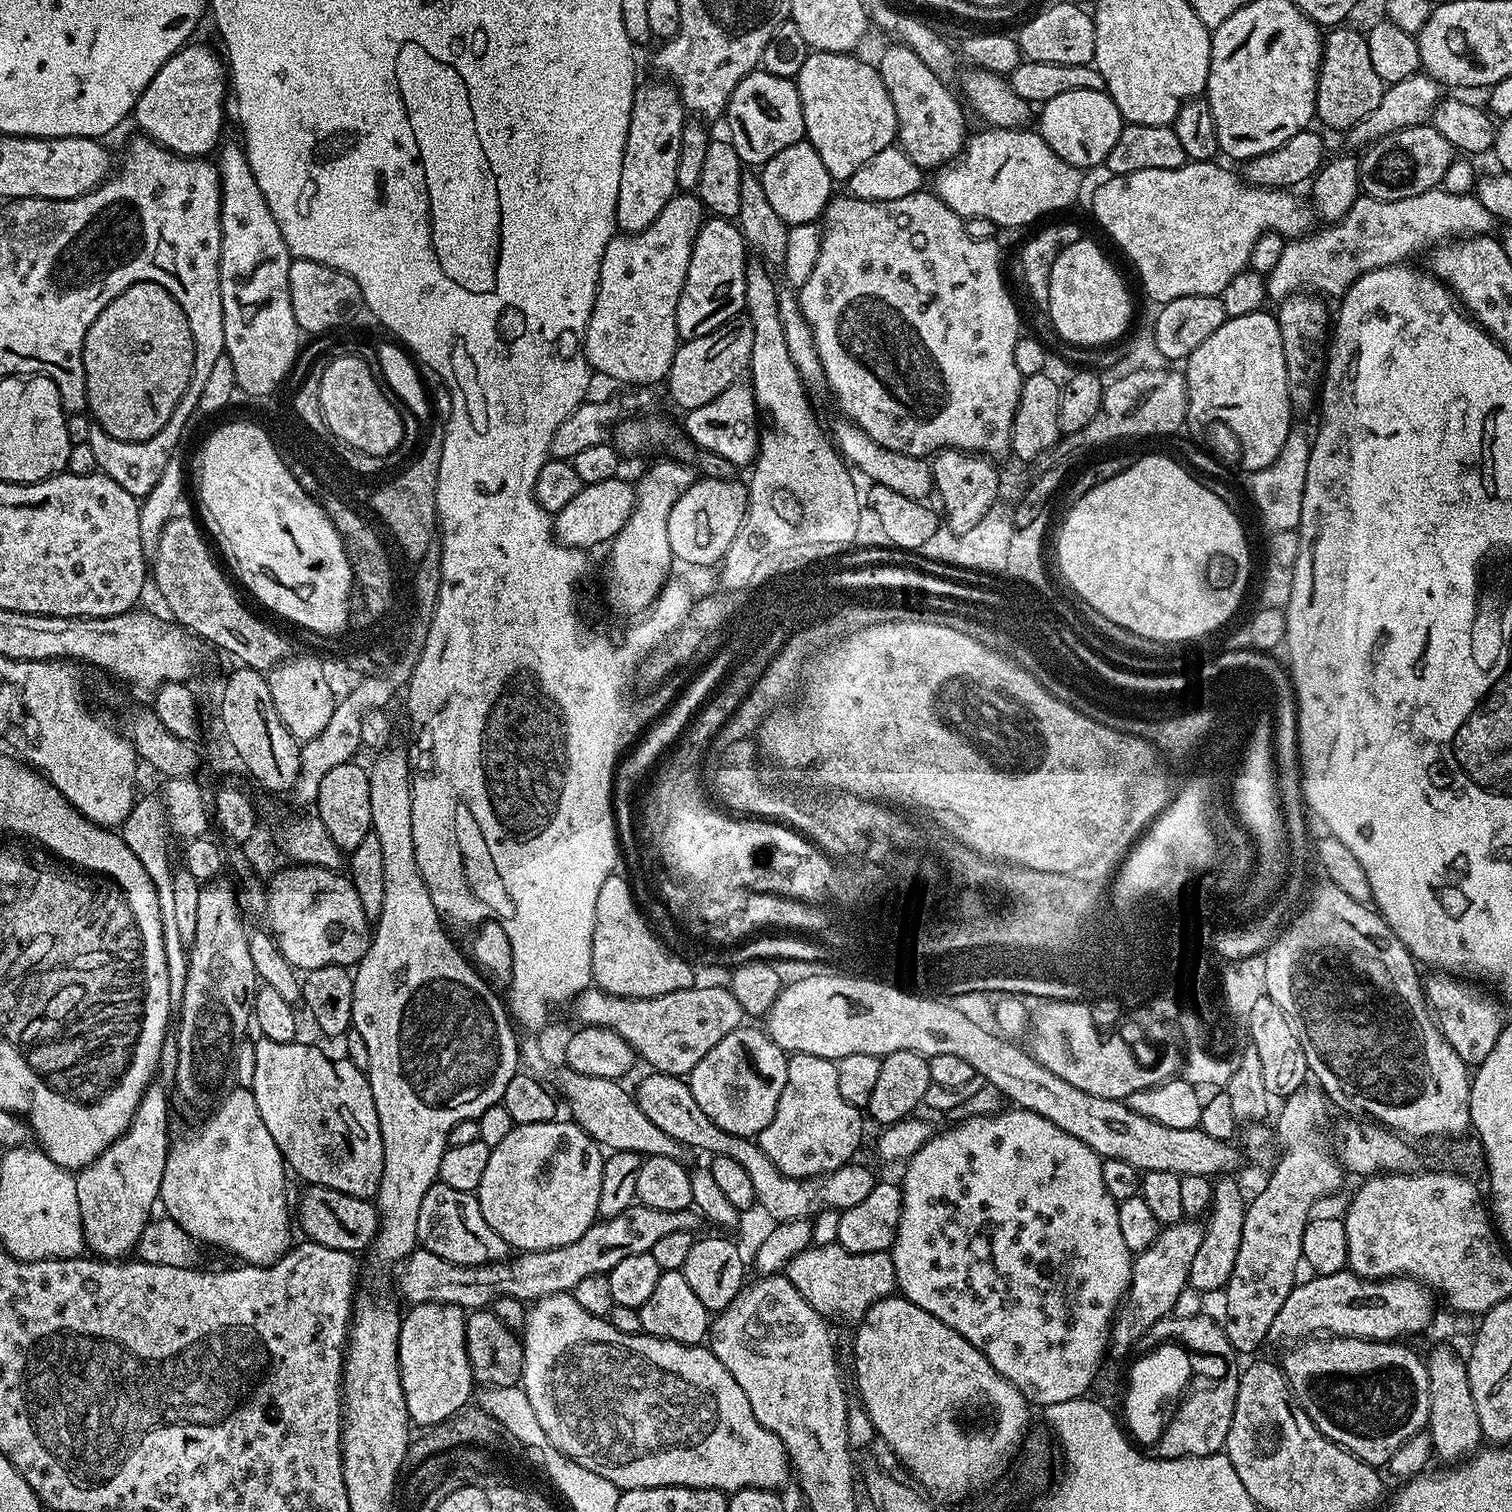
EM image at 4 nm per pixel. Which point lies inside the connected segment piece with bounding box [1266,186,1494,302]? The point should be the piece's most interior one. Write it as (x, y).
(1374, 233)

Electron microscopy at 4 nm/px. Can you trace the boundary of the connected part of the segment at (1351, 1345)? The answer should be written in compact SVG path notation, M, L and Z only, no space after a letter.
M1330 1336L1323 1338L1308 1338L1295 1346L1289 1347L1288 1352L1282 1359L1284 1376L1288 1379L1288 1384L1292 1387L1292 1392L1296 1396L1297 1402L1302 1406L1302 1410L1314 1422L1316 1429L1323 1436L1330 1438L1335 1444L1345 1448L1348 1452L1353 1452L1362 1462L1373 1466L1381 1466L1387 1462L1391 1456L1395 1457L1399 1453L1401 1446L1407 1442L1414 1434L1425 1431L1428 1415L1430 1414L1430 1378L1428 1377L1428 1365L1416 1352L1411 1352L1404 1345L1404 1342L1389 1342L1387 1340L1363 1340L1357 1336Z

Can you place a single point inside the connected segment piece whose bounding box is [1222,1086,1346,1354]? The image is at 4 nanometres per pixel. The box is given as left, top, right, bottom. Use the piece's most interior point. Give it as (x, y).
(1307, 1170)

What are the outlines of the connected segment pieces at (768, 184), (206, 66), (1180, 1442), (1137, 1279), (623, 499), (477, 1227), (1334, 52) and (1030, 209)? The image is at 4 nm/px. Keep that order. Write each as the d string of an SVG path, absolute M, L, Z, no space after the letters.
M807 139L800 140L794 146L786 146L786 150L778 150L774 158L762 165L758 175L767 201L774 206L782 222L789 226L816 224L823 217L824 209L834 195L832 176L826 170L822 158L818 158L818 150L814 150Z
M189 43L174 53L166 66L150 78L150 86L142 90L136 103L134 121L143 135L166 150L179 156L204 158L215 153L221 143L224 99L230 96L230 76L221 57L219 60L206 45L196 43Z
M1220 1380L1213 1388L1196 1392L1180 1409L1171 1413L1164 1432L1154 1445L1154 1452L1162 1459L1182 1459L1187 1456L1214 1455L1223 1449L1226 1434L1230 1434L1230 1422L1234 1418L1236 1380Z
M1187 1218L1178 1224L1169 1224L1156 1235L1156 1241L1150 1247L1135 1253L1127 1297L1119 1309L1118 1318L1112 1321L1110 1348L1113 1353L1124 1352L1131 1344L1138 1343L1140 1335L1154 1327L1179 1302L1184 1288L1189 1287L1190 1265L1205 1234L1205 1229L1198 1225L1195 1219Z
M623 478L586 484L568 505L562 506L562 510L555 513L552 531L556 539L568 548L592 550L595 544L607 545L616 537L618 530L622 530L626 524L626 518L630 518L635 505L635 487L631 483L627 484Z
M439 1182L432 1184L430 1190L426 1190L426 1198L422 1198L416 1239L419 1247L430 1250L430 1254L438 1254L438 1258L451 1264L471 1268L479 1264L498 1264L510 1256L508 1243L486 1222L479 1199L473 1193L454 1190Z
M1336 26L1323 37L1324 55L1320 58L1320 73L1316 83L1315 119L1321 120L1328 128L1353 128L1366 114L1382 102L1386 85L1378 78L1374 66L1370 63L1370 46L1363 31L1349 26Z
M991 126L983 130L973 131L960 155L943 168L935 169L934 195L950 210L965 218L989 220L1000 228L1024 228L1039 216L1070 207L1079 198L1084 184L1081 169L1062 162L1046 146L1039 131Z

